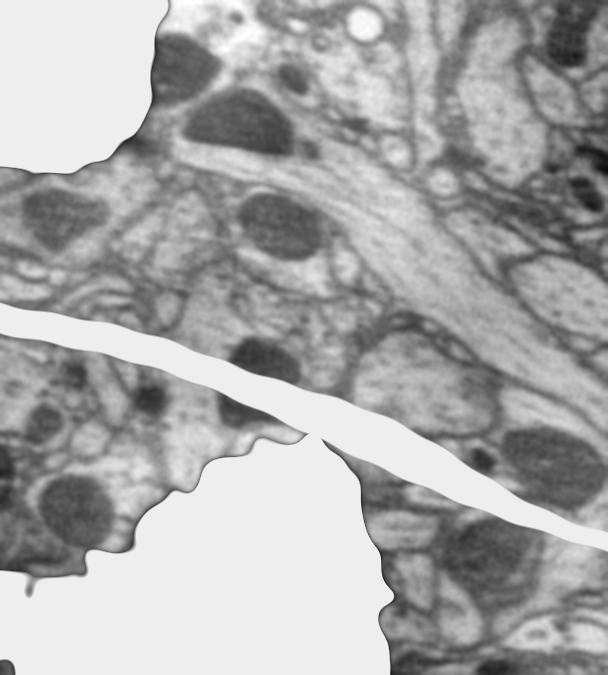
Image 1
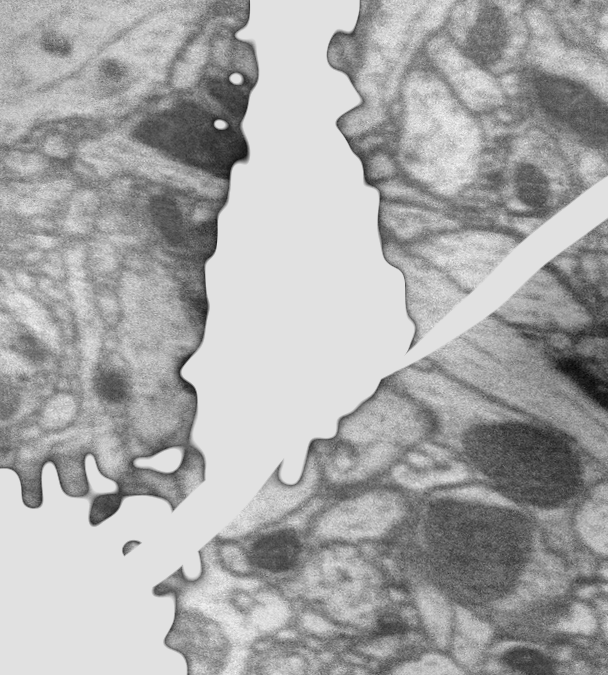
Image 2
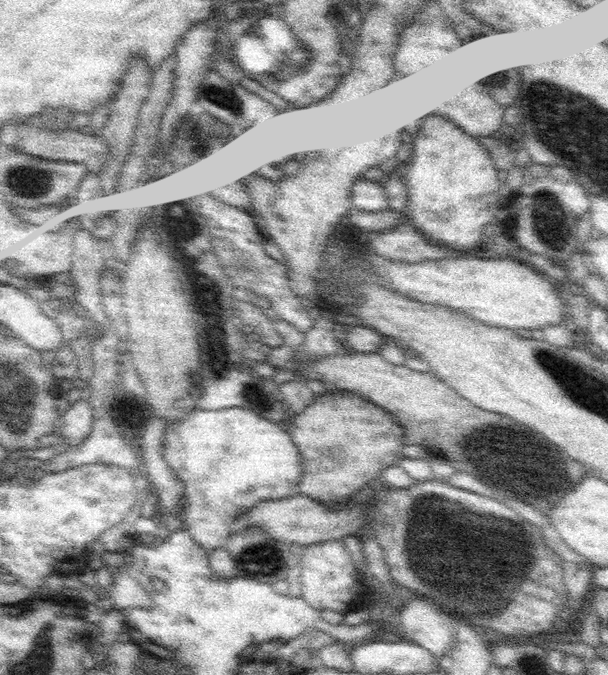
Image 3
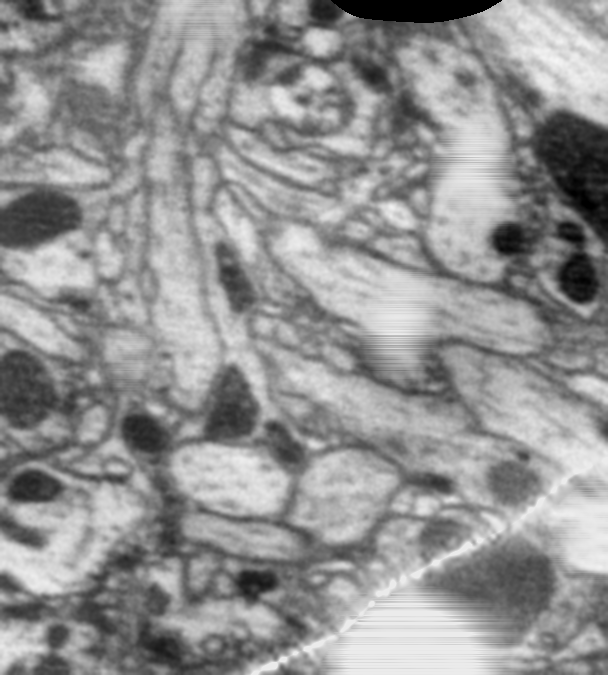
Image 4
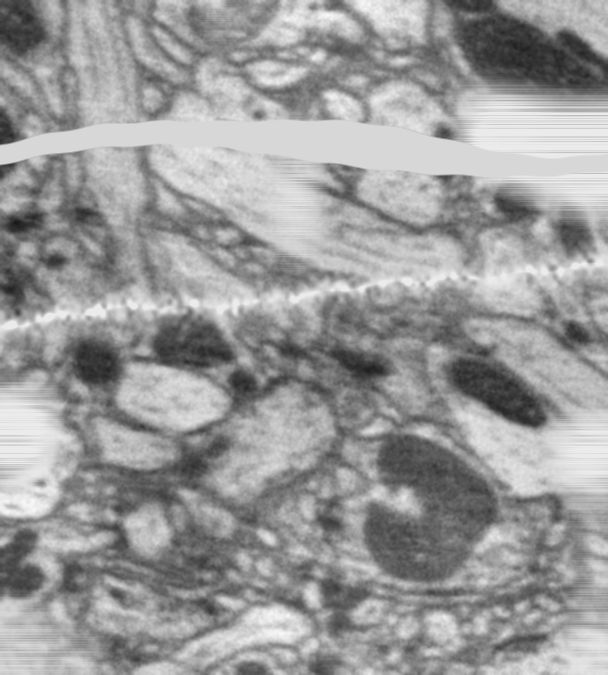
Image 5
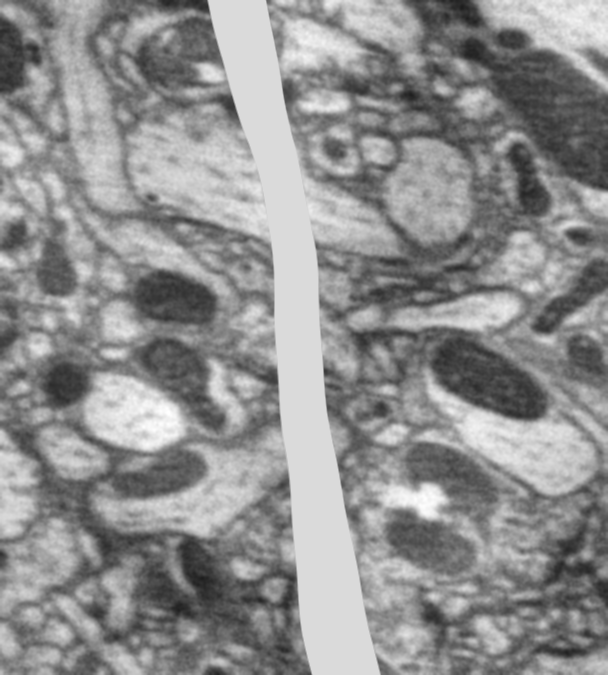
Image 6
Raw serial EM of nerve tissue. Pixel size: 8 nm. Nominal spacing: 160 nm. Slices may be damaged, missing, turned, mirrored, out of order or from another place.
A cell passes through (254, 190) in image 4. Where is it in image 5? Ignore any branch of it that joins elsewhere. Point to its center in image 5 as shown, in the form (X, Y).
(148, 53)

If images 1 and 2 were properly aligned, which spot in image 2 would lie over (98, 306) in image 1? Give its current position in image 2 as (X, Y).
(41, 313)

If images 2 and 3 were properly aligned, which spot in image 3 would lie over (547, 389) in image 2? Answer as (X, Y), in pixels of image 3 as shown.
(546, 397)

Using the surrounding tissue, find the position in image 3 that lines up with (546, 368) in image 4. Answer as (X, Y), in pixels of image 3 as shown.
(529, 337)

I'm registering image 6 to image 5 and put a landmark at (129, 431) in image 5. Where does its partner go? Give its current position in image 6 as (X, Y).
(101, 450)

